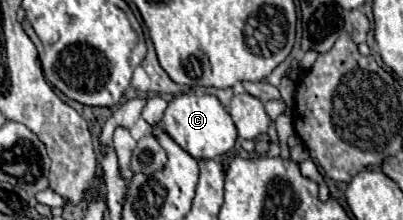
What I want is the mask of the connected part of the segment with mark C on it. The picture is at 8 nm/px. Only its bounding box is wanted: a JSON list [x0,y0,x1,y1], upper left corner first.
[153,94,237,160]

